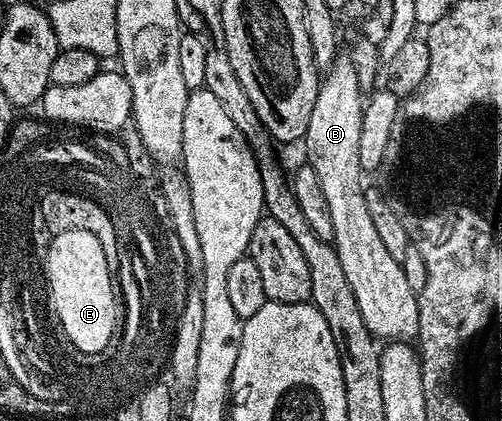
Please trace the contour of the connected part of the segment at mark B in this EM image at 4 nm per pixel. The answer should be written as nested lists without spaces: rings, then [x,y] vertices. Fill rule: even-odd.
[[[340,56],[332,63],[323,75],[318,100],[314,100],[314,112],[310,112],[310,124],[302,139],[302,146],[308,149],[307,165],[318,172],[318,180],[322,180],[322,193],[326,195],[326,204],[330,204],[330,221],[334,223],[332,242],[338,252],[338,260],[342,260],[342,269],[346,271],[346,280],[350,280],[350,288],[354,288],[354,296],[358,300],[358,312],[362,312],[362,320],[366,320],[366,328],[380,340],[412,340],[420,333],[418,328],[418,312],[420,304],[417,291],[406,284],[404,268],[399,257],[388,251],[384,238],[380,235],[377,221],[373,218],[366,204],[365,183],[360,183],[362,171],[358,164],[358,136],[362,133],[362,112],[365,95],[358,84],[356,63],[351,57]]]

